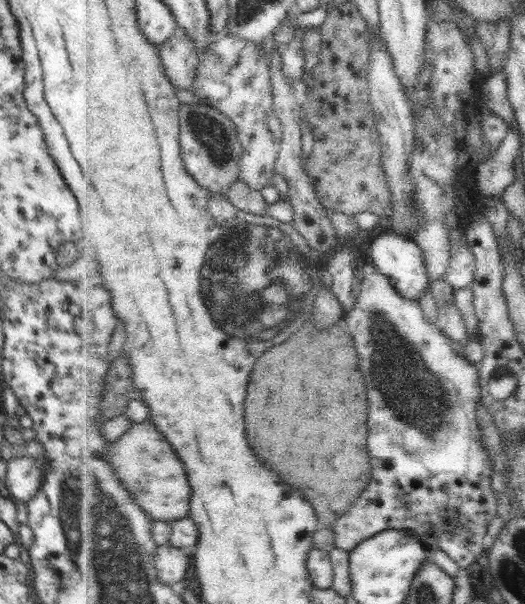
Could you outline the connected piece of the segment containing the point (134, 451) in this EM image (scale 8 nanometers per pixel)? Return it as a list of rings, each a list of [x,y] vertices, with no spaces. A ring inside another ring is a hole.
[[[154,419],[143,423],[135,422],[122,437],[114,438],[109,460],[119,471],[119,477],[125,481],[129,491],[133,491],[133,495],[137,497],[137,502],[153,518],[173,523],[191,516],[193,486],[189,481],[187,465]]]

